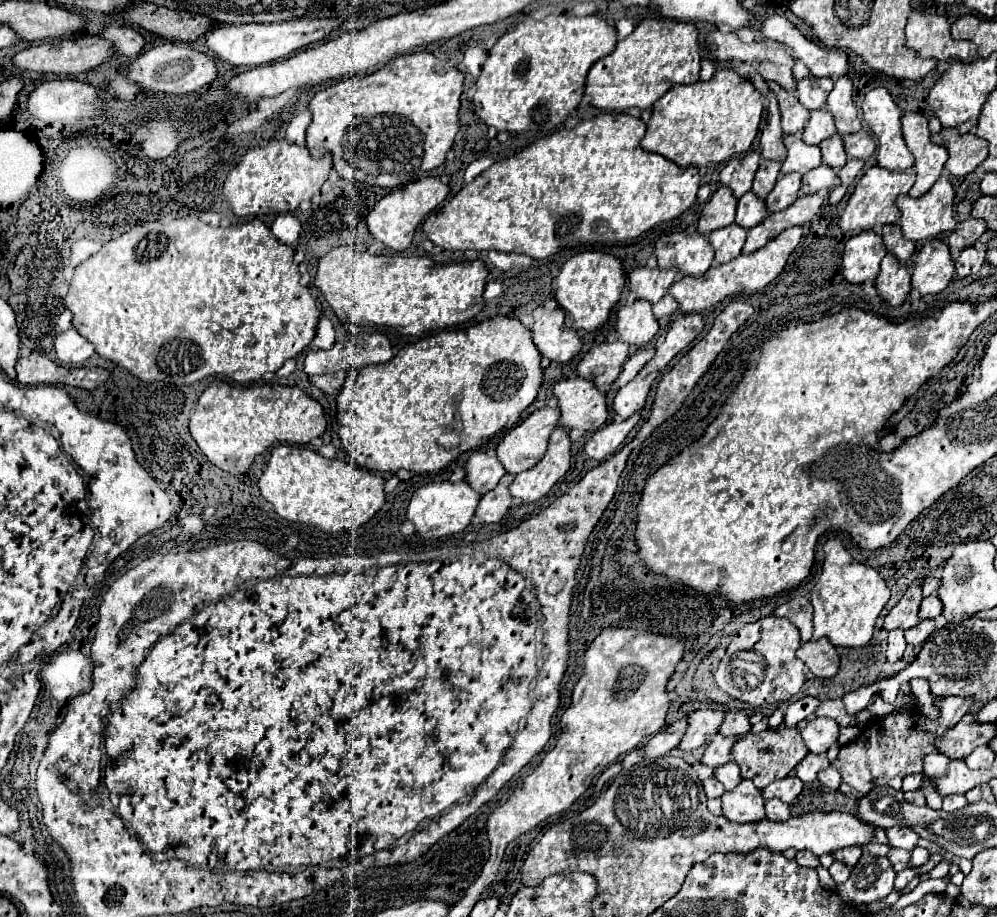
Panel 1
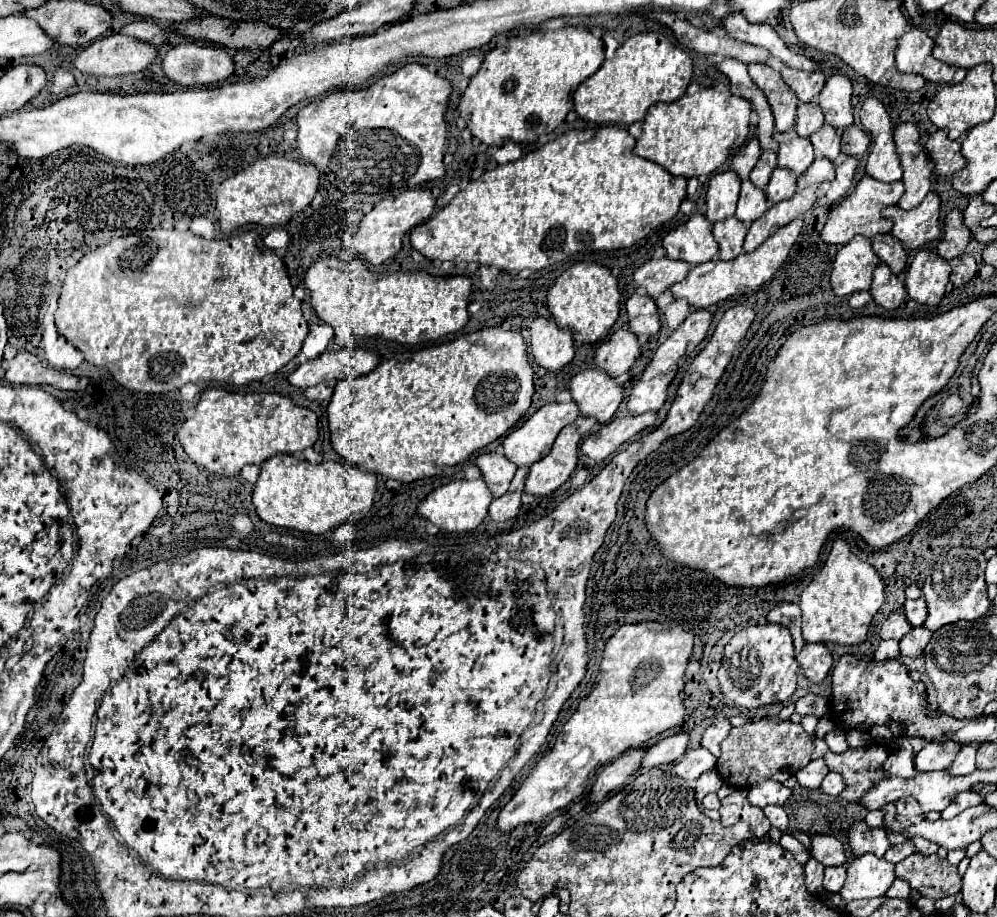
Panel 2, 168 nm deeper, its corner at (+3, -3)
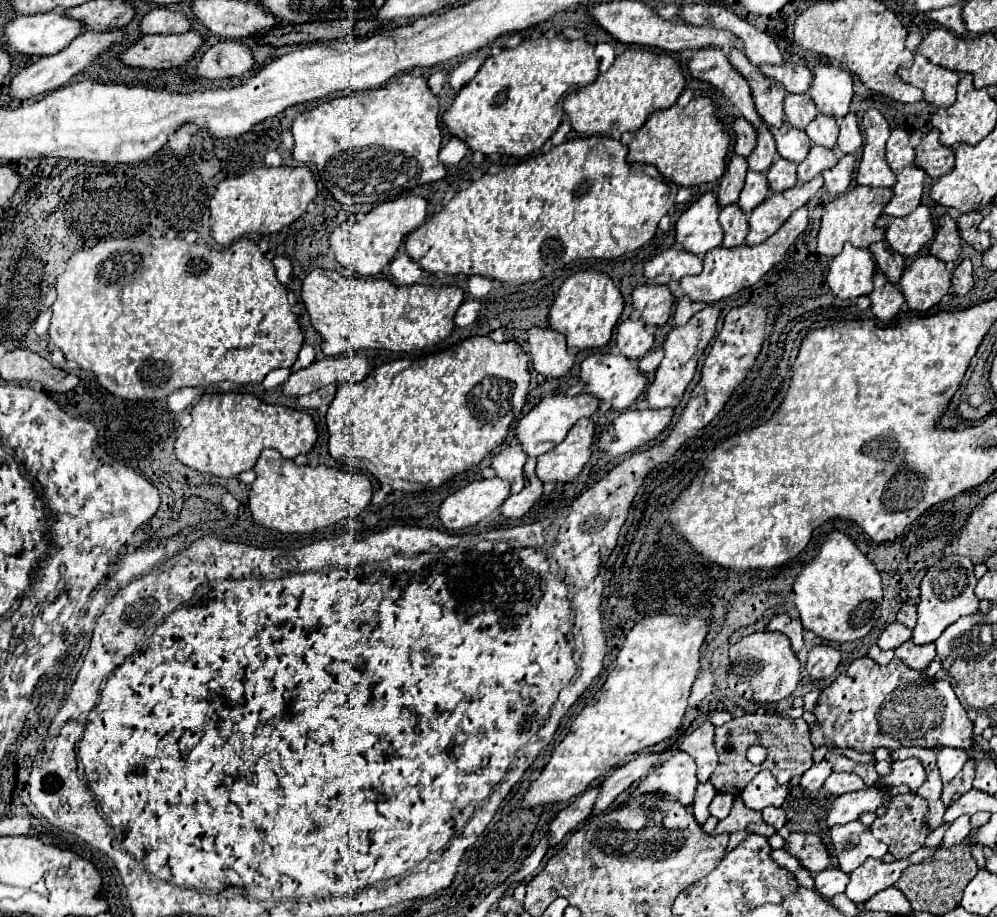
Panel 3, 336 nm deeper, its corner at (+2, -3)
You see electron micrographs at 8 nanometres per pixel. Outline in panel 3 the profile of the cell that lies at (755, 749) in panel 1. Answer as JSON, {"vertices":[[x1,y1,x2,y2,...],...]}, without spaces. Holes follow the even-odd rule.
{"vertices":[[752,713,752,715,740,715,732,721,724,723,716,729,716,749,720,755,720,765,710,777,710,783,720,793,732,793,738,795,756,773,762,769,772,771,772,775,778,779,780,785,788,785,794,775,802,775,812,767,812,751,814,745,810,743,810,727,804,719,798,719,794,723,792,719,786,719,782,715,770,715,770,713],[750,745,762,745,766,749,766,761,760,765,752,765,746,759,746,751]]}

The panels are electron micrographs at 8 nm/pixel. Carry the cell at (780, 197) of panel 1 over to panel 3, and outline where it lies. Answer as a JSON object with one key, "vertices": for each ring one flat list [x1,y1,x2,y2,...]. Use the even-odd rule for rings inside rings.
{"vertices":[[782,157,776,159,772,163,772,167,768,169,766,179,768,179,772,193,782,193,782,191,794,187,796,185,796,163,786,161]]}

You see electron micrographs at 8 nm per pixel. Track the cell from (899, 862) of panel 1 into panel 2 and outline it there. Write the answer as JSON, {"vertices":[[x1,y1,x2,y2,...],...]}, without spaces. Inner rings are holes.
{"vertices":[[913,853,895,865,895,873,899,879,905,879,911,889,935,901,961,891,957,865,951,865,947,859,939,859,937,855]]}

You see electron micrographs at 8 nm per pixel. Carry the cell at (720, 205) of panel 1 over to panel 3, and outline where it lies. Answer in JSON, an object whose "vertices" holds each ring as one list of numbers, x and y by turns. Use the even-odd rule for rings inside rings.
{"vertices":[[734,155,724,171,724,175,720,177,722,183,718,187,718,205,720,207,728,207,732,203,738,203,738,197,740,197,740,191,744,187,744,177,746,177,746,171,748,171,748,163,744,157,740,155]]}

